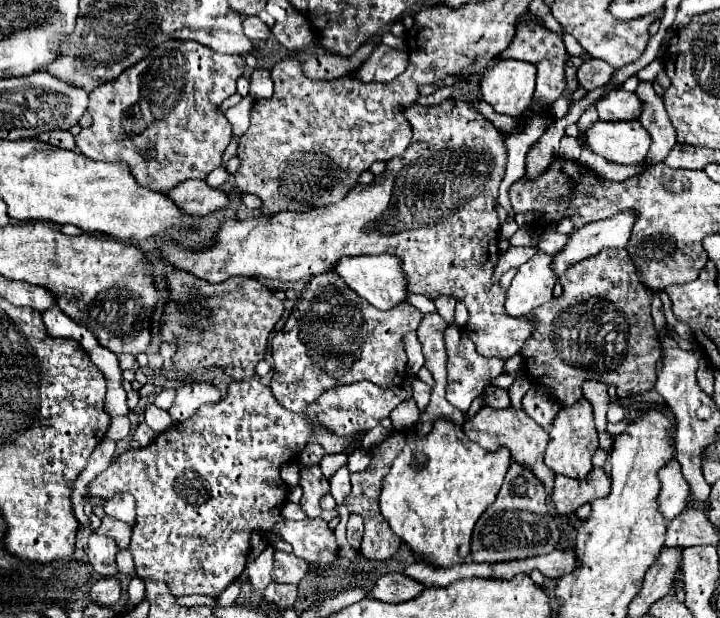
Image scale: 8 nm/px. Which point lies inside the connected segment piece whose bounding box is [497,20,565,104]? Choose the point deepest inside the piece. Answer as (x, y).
(533, 43)

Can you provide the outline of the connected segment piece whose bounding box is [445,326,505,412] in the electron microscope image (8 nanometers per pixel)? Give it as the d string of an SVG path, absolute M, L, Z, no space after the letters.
M449 326L445 330L445 344L447 344L447 354L449 354L449 386L447 386L447 394L449 394L449 402L459 408L461 412L467 412L471 402L487 388L491 386L491 382L505 374L505 360L501 358L485 358L481 354L477 354L473 342L469 340L469 336L465 334L463 328L455 328Z

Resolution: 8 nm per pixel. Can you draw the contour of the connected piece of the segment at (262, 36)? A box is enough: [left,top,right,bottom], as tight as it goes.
[243,18,271,42]

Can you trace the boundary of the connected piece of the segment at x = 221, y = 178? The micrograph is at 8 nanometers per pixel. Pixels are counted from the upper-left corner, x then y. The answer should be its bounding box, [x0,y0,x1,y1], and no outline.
[205,166,229,188]

